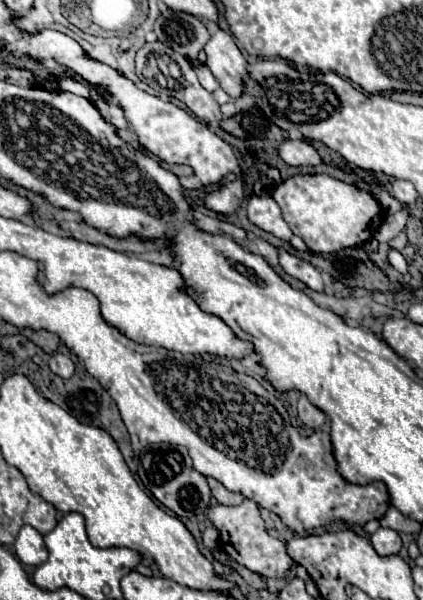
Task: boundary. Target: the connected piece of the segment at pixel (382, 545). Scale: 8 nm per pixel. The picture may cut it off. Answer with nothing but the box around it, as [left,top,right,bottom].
[369,527,401,557]

